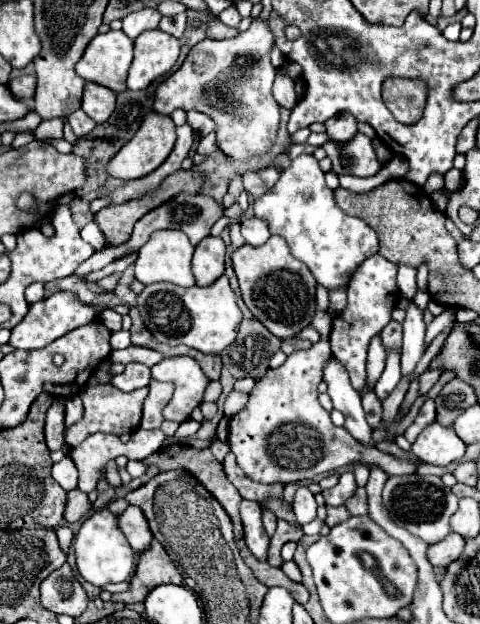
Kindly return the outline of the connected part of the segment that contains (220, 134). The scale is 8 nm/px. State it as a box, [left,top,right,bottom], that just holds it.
[153,18,281,162]

